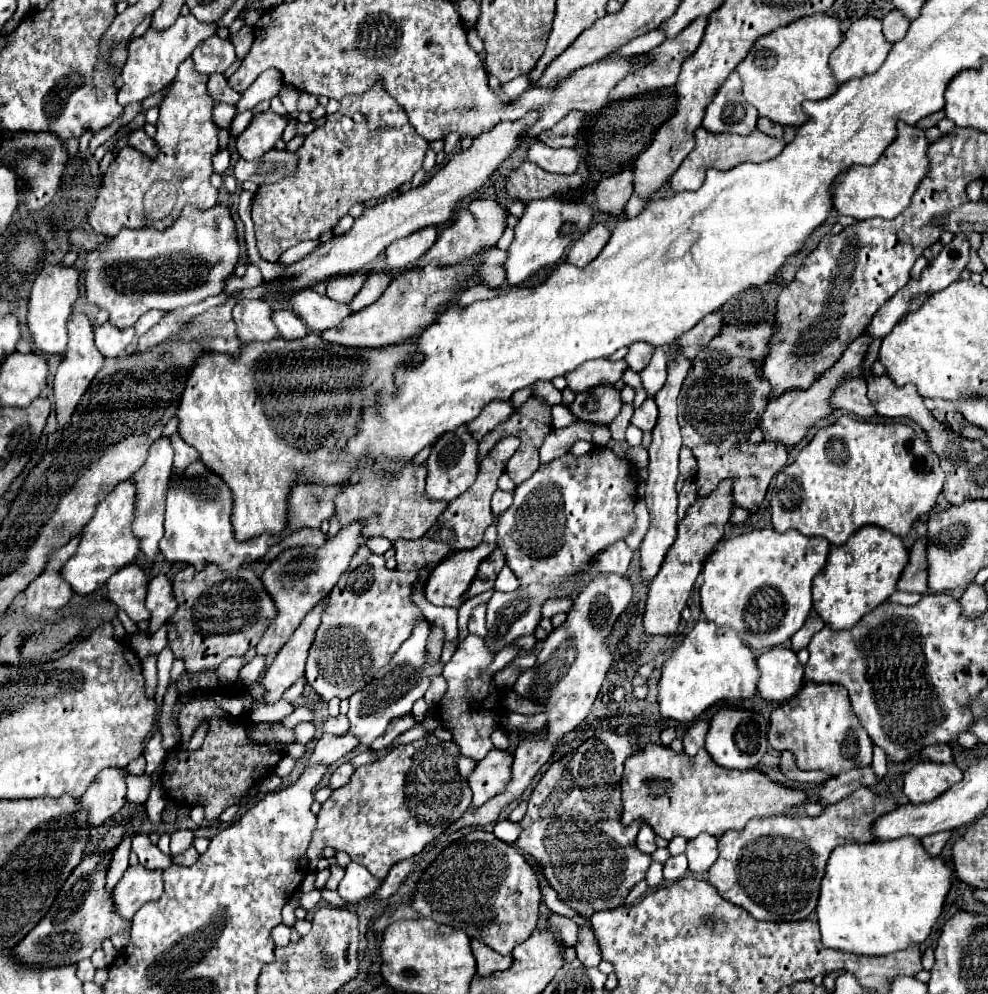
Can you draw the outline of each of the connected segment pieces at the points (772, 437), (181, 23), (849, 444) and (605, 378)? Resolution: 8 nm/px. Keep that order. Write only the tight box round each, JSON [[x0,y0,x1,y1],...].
[[757,334,869,446],[117,14,217,106],[771,416,945,546],[567,360,627,394]]

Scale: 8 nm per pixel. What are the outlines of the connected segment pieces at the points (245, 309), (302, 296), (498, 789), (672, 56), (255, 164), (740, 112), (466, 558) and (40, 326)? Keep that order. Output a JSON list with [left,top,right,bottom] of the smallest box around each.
[[233,298,279,342],[287,288,349,332],[469,748,513,806],[605,16,707,104],[233,150,297,184],[703,72,759,134],[425,544,495,606],[27,266,79,356]]

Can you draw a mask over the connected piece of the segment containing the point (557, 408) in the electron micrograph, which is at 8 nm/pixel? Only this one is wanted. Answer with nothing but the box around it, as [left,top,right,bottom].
[551,404,575,428]

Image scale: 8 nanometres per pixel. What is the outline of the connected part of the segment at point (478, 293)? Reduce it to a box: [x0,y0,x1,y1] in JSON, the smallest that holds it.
[457,284,497,304]

